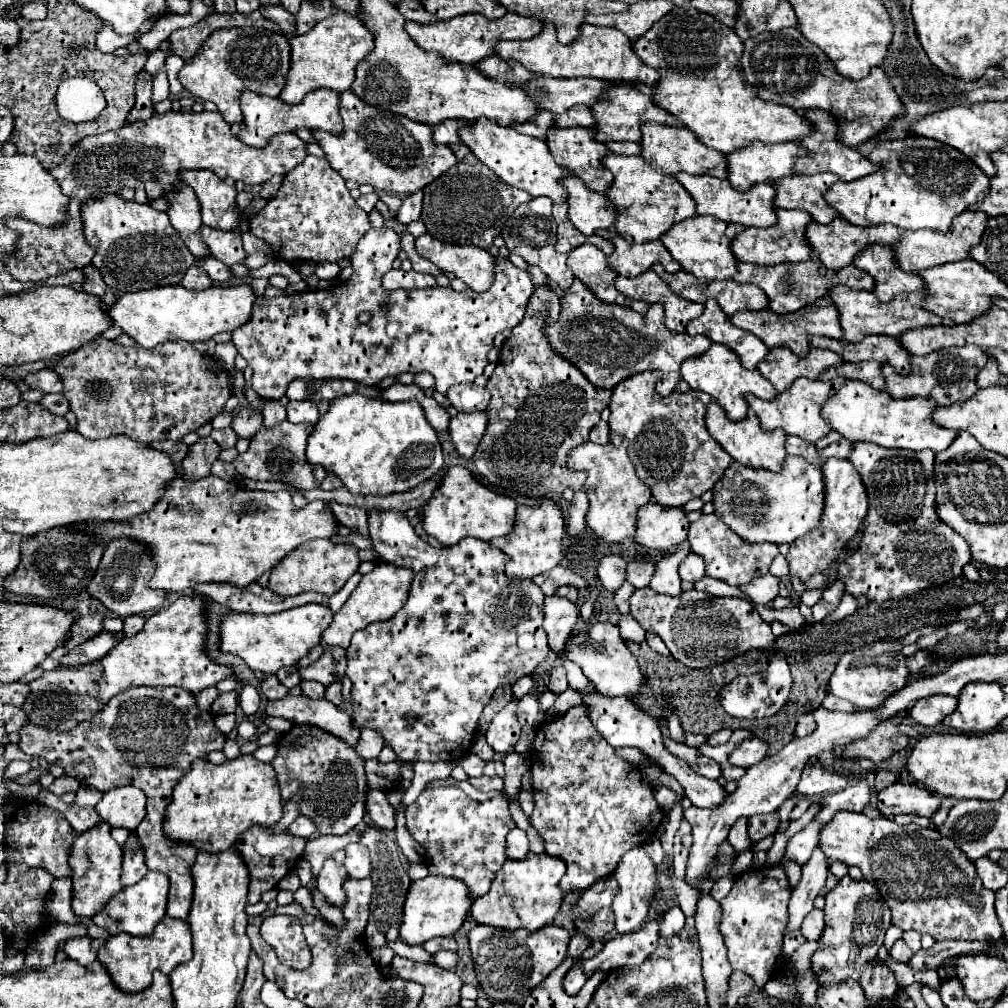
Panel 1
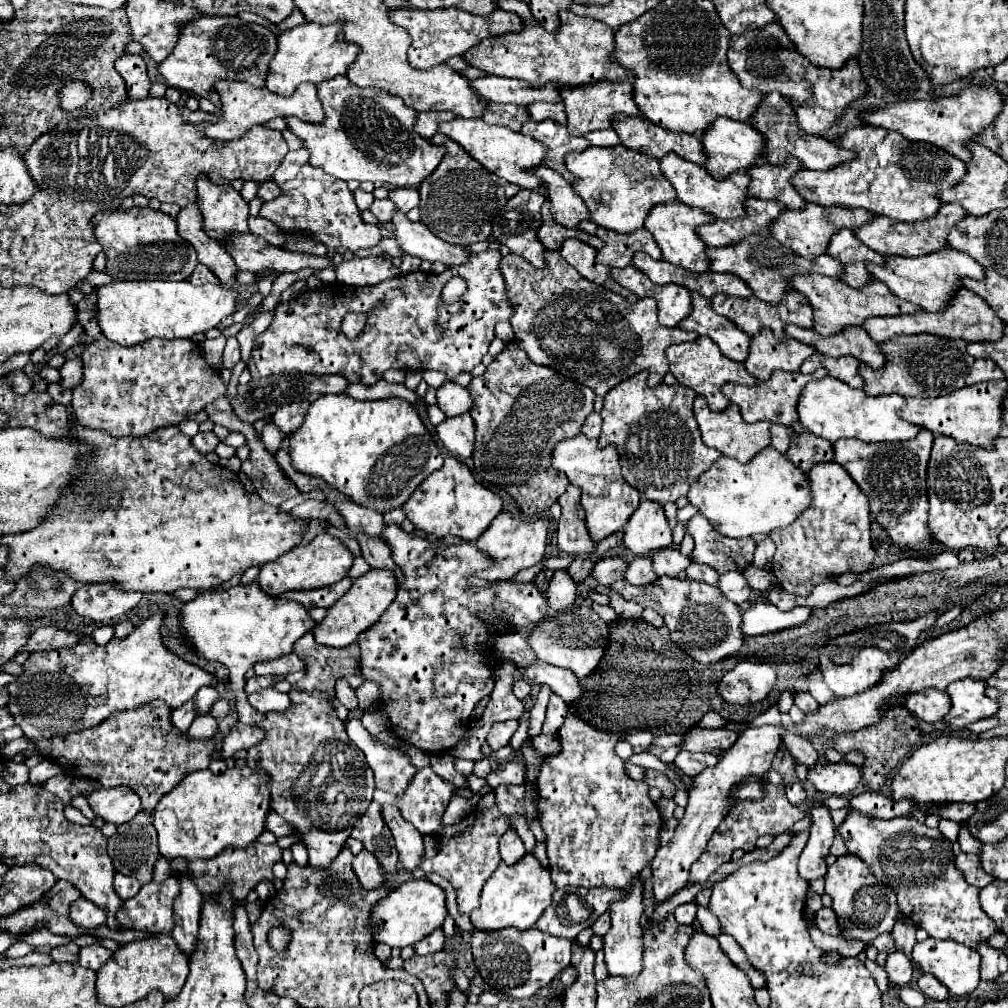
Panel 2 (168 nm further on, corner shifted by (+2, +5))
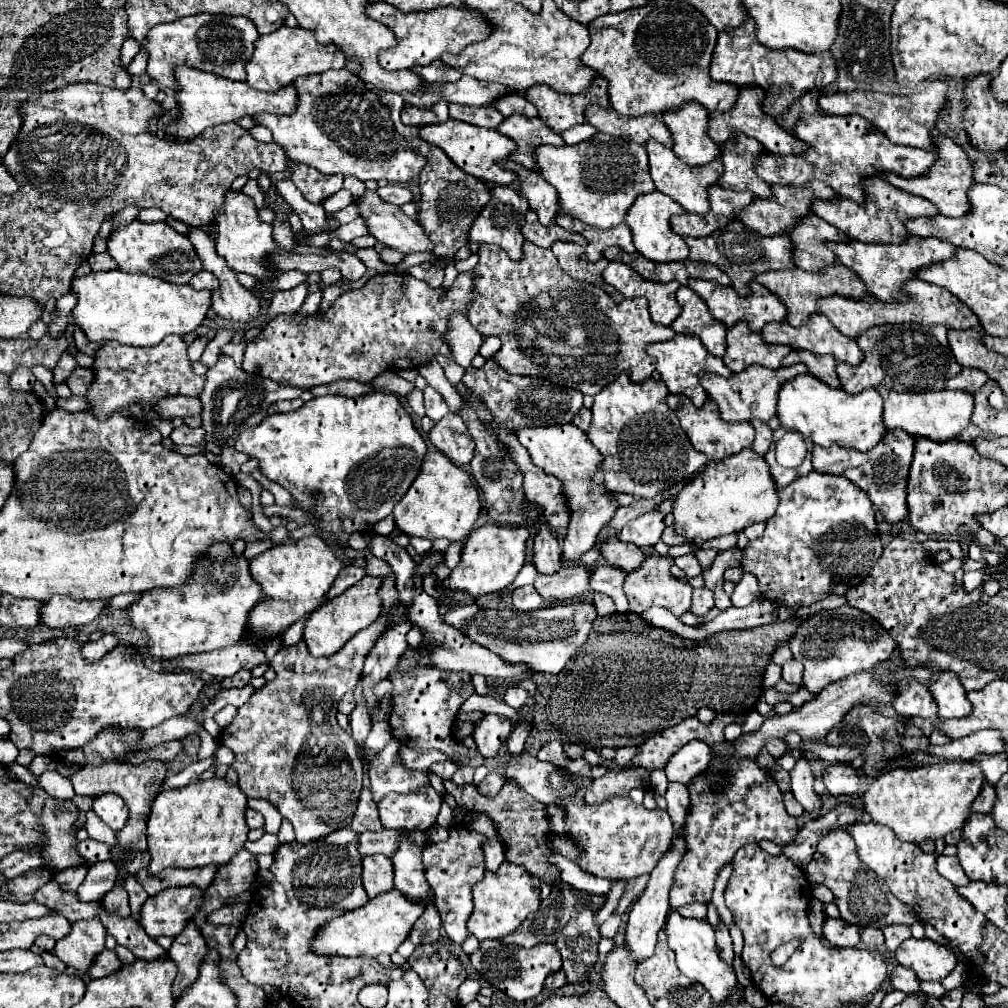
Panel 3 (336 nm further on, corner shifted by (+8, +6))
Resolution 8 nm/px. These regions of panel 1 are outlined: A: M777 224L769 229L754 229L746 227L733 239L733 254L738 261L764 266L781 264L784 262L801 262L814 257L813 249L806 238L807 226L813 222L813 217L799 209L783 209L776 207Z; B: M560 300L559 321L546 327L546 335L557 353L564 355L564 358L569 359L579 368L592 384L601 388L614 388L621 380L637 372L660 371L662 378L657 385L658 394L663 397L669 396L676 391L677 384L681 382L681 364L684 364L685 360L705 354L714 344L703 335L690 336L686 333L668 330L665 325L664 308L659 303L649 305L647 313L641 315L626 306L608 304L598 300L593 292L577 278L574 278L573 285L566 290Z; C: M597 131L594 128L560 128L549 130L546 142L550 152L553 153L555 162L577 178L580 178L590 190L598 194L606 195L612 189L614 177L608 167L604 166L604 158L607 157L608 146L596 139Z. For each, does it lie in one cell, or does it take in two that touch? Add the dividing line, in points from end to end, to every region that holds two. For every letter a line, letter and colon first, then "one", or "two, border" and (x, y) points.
A: one
B: one
C: one

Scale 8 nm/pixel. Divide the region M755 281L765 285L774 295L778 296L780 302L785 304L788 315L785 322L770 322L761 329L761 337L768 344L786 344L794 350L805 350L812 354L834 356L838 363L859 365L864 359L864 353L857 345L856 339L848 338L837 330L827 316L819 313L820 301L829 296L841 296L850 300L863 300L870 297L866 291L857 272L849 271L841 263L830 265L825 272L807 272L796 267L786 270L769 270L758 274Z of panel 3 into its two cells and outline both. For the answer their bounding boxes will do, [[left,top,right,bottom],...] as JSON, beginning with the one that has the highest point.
[[755,263,871,327],[760,312,864,365]]

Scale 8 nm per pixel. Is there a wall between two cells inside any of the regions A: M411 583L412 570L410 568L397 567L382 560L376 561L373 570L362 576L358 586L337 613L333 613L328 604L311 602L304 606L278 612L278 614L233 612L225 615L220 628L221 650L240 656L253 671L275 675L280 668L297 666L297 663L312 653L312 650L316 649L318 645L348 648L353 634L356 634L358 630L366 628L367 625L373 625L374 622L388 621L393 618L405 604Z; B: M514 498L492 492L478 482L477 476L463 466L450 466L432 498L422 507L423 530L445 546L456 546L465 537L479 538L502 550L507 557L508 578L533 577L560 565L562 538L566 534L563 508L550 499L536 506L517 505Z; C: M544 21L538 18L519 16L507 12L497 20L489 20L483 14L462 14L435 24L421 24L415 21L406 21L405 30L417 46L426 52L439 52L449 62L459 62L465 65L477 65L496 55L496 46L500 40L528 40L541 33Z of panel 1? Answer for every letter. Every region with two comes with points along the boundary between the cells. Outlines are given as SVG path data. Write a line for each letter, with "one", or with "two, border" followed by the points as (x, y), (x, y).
A: two, border (334, 613), (330, 623), (321, 633), (322, 644)
B: two, border (518, 506), (512, 529), (508, 533), (494, 537), (489, 541)
C: one

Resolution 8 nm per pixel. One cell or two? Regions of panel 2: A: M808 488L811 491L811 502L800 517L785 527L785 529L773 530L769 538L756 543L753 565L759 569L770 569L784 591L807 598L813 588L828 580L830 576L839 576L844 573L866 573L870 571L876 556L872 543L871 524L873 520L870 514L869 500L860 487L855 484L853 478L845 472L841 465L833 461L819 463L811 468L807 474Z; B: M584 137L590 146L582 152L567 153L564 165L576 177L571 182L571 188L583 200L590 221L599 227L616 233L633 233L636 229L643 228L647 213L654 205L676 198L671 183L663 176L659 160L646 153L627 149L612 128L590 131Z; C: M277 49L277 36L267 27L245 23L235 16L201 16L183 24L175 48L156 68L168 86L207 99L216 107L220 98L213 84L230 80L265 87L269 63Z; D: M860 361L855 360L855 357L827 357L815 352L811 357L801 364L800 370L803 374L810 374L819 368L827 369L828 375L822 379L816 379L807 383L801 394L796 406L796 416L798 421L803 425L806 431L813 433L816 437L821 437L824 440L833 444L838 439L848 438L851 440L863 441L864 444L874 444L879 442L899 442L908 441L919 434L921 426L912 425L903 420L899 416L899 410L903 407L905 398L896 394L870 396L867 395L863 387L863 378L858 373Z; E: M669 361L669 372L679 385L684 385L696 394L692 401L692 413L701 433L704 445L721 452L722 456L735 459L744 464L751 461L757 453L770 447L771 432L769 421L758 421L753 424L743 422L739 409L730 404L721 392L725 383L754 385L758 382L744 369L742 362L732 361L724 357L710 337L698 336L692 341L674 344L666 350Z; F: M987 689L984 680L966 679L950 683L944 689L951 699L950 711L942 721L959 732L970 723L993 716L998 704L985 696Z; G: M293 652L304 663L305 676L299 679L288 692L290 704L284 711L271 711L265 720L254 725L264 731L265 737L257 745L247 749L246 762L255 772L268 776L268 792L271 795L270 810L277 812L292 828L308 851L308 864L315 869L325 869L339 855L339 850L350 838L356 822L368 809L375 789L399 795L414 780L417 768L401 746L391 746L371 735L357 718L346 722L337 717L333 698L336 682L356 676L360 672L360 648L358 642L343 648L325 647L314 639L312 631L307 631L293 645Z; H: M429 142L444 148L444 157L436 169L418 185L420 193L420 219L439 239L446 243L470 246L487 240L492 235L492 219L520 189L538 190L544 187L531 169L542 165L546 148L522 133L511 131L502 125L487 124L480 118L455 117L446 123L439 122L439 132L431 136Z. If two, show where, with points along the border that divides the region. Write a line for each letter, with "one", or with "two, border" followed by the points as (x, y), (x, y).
A: two, border (769, 537), (774, 544), (770, 568)
B: two, border (620, 144), (613, 146), (590, 146)
C: one
D: two, border (828, 375), (838, 378), (852, 387), (861, 388)
E: two, border (696, 395), (700, 395), (713, 411), (723, 409), (730, 404)
F: one
G: two, border (345, 722), (344, 729), (347, 736), (363, 753), (366, 763), (373, 774), (375, 788)
H: two, border (439, 132), (448, 136), (455, 143), (458, 143), (488, 171), (520, 188)

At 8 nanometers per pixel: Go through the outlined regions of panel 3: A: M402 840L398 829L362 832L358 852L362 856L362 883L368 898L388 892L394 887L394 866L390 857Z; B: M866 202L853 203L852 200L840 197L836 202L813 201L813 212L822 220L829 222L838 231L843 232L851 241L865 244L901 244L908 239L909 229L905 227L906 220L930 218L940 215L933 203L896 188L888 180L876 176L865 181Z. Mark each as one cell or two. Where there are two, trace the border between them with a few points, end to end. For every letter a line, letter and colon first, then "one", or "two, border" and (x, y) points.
A: two, border (362, 857), (377, 853), (389, 857)
B: one

